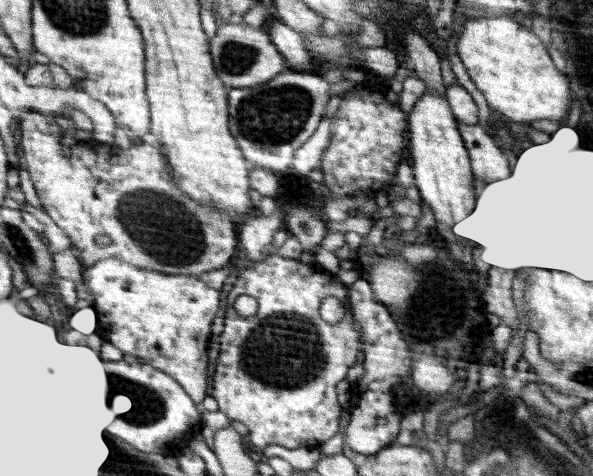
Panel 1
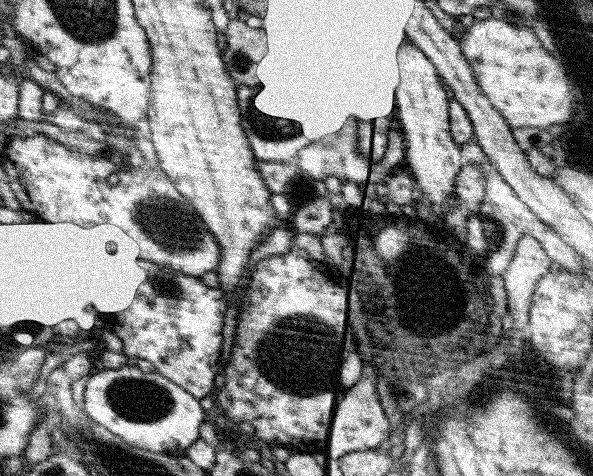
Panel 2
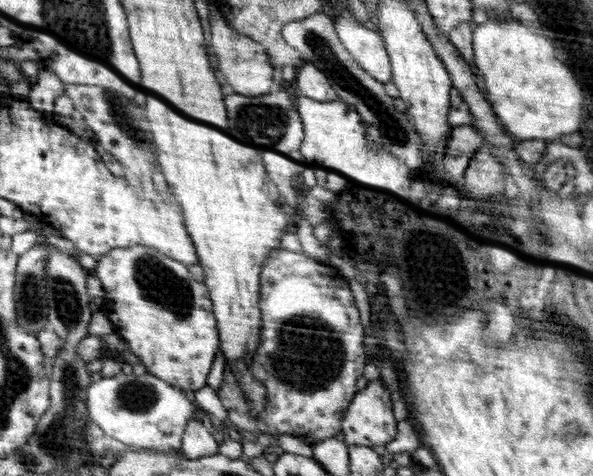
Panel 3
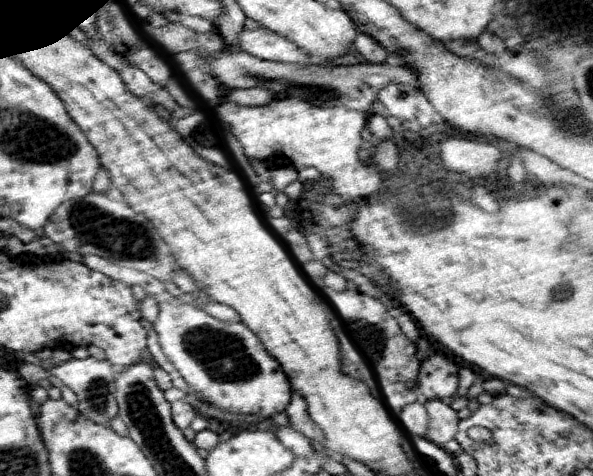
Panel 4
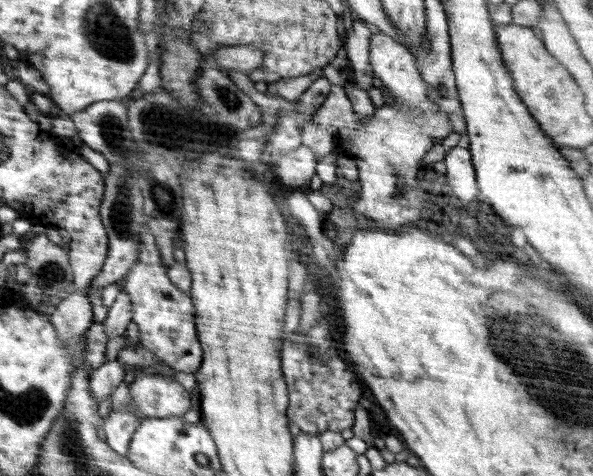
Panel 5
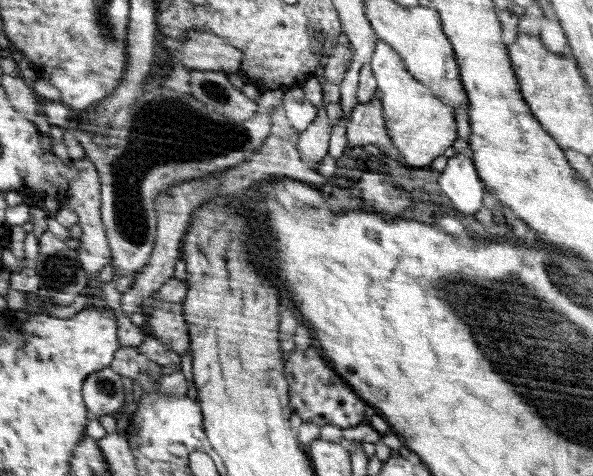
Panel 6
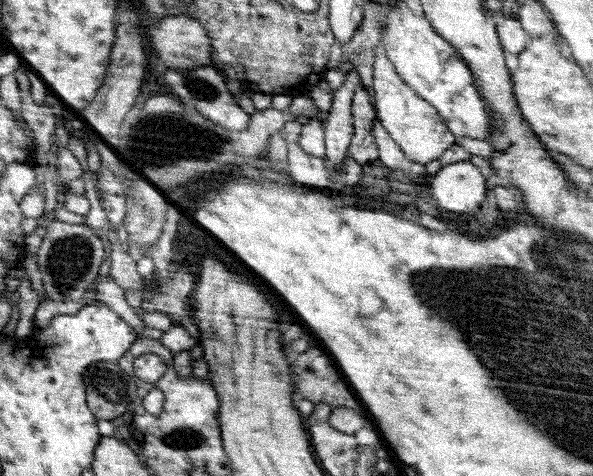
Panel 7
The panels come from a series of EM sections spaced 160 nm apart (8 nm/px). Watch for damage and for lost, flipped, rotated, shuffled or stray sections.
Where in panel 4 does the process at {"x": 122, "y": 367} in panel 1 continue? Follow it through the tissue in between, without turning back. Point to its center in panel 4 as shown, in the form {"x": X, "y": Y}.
{"x": 236, "y": 467}

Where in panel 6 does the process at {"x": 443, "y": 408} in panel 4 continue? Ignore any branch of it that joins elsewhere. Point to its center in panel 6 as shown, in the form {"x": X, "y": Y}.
{"x": 332, "y": 460}

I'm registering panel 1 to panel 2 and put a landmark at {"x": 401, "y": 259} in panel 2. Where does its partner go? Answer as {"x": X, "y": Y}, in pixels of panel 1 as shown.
{"x": 406, "y": 259}

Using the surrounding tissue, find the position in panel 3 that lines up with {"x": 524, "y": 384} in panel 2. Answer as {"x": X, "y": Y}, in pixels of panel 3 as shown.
{"x": 536, "y": 374}

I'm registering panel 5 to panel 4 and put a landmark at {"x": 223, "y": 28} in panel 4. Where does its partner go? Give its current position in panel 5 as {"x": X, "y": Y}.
{"x": 352, "y": 15}

